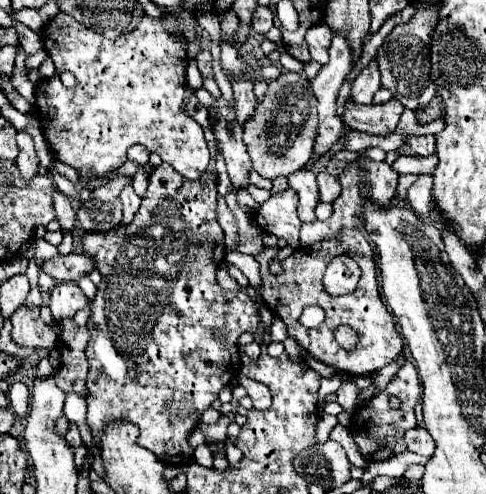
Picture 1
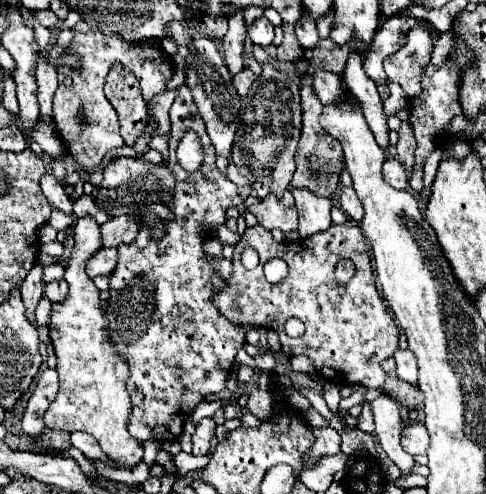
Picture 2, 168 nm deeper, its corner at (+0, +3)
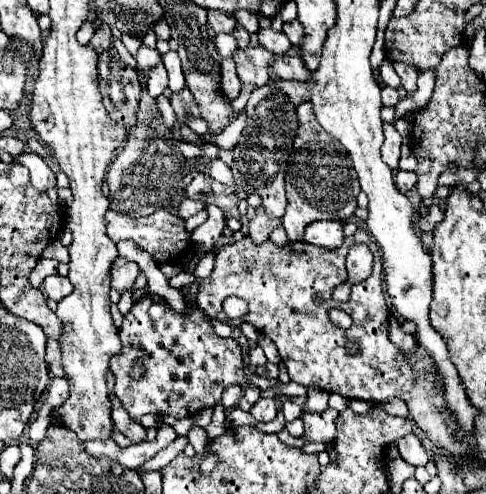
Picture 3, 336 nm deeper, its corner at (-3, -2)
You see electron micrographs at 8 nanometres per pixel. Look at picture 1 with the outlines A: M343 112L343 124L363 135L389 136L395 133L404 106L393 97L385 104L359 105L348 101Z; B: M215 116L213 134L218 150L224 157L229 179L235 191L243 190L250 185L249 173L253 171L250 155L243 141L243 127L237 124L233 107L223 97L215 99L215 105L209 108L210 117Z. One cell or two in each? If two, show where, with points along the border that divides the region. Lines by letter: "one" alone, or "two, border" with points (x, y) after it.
A: one
B: one

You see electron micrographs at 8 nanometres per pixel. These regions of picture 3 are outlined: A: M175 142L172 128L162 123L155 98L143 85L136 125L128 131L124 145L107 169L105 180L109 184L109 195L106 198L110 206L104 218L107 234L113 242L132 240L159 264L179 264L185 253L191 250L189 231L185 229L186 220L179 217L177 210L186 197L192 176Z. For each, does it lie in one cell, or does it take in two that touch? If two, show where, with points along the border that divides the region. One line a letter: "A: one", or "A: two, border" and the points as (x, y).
A: two, border (109, 209), (132, 216), (146, 216), (157, 209), (166, 209), (178, 217)

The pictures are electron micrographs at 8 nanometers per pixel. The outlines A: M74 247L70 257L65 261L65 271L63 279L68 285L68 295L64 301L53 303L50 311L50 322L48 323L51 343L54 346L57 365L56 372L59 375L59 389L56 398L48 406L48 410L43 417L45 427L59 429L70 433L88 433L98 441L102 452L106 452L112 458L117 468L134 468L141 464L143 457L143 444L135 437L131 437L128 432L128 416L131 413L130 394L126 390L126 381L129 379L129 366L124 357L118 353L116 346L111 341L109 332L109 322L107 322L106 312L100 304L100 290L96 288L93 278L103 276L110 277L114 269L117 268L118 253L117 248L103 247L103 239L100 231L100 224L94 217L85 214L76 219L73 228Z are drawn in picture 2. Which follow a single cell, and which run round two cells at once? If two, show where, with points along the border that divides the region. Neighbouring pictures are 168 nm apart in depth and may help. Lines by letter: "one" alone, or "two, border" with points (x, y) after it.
A: two, border (102, 247), (85, 265), (85, 272), (92, 278)

